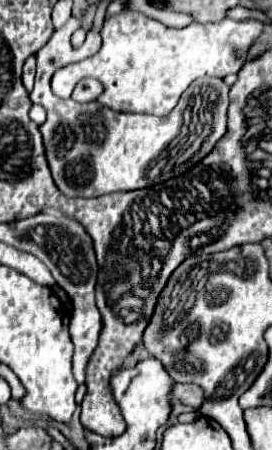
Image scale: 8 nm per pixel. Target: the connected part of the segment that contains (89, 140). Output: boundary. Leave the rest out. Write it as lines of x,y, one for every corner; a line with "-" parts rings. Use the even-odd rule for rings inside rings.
75,16
67,20
63,28
59,28
53,38
35,54
37,56
37,76
35,88
31,92
33,104
41,104
47,110
47,120
41,126
45,154
49,160
49,168
53,172
55,184
65,192
65,196
101,196
119,190
137,190
157,184
157,180
169,180
169,176
177,176
181,172
181,164
189,164
187,158
177,160
161,160
161,152
169,148
169,144
179,136
183,126
183,112
189,104
189,96
193,94
195,86
201,88
201,82
193,82
179,104
167,116
153,116
153,114
131,114
131,112
115,112
107,106
95,102
75,102
57,98
51,92
49,80
53,70
71,62
71,58
89,58
102,45
99,32
90,29
81,48
71,46
71,34
75,32
79,22
-
135,126
135,132
131,132
-
147,170
147,176
145,176

